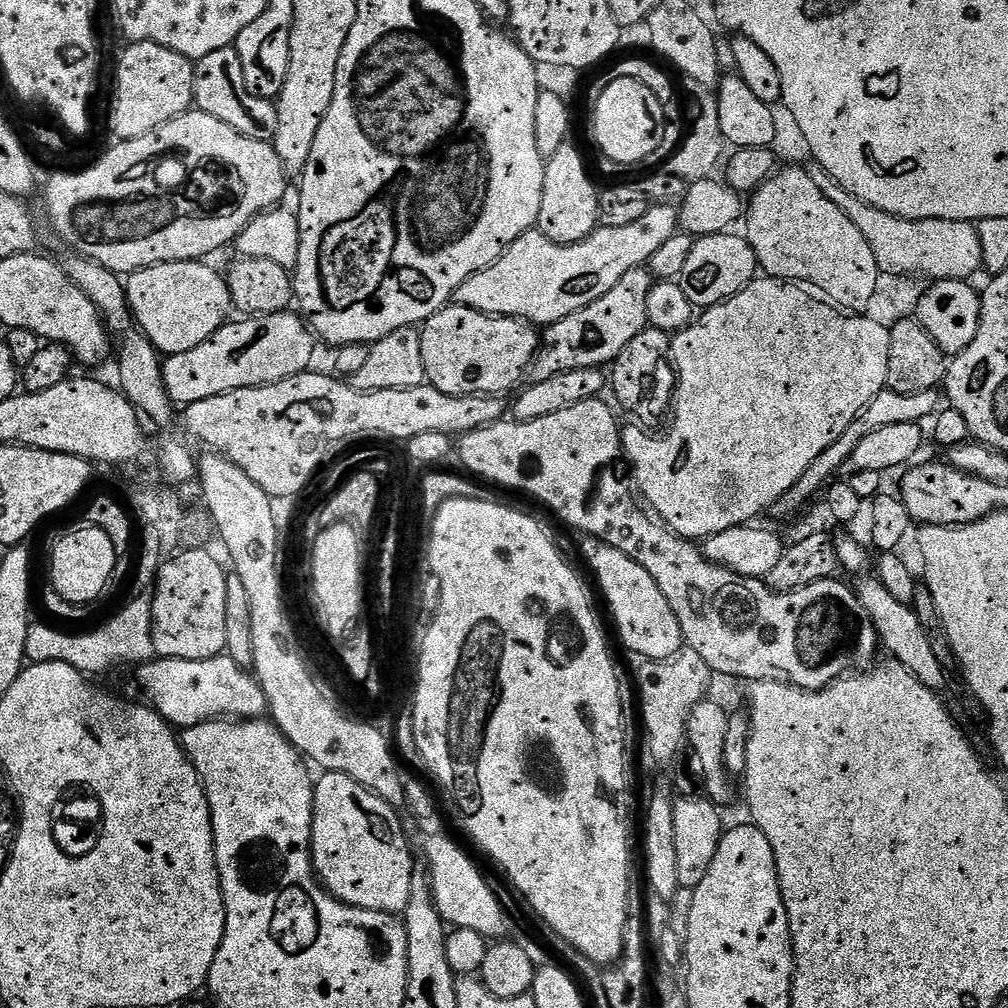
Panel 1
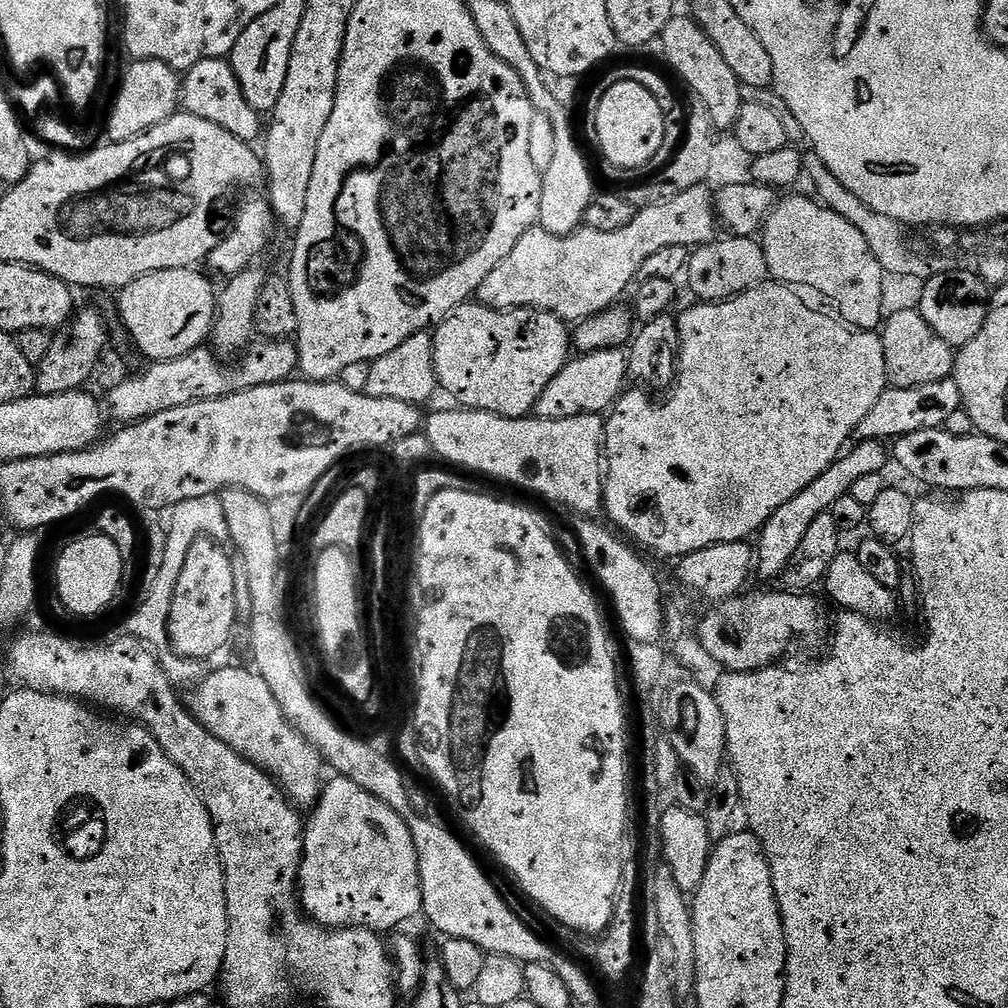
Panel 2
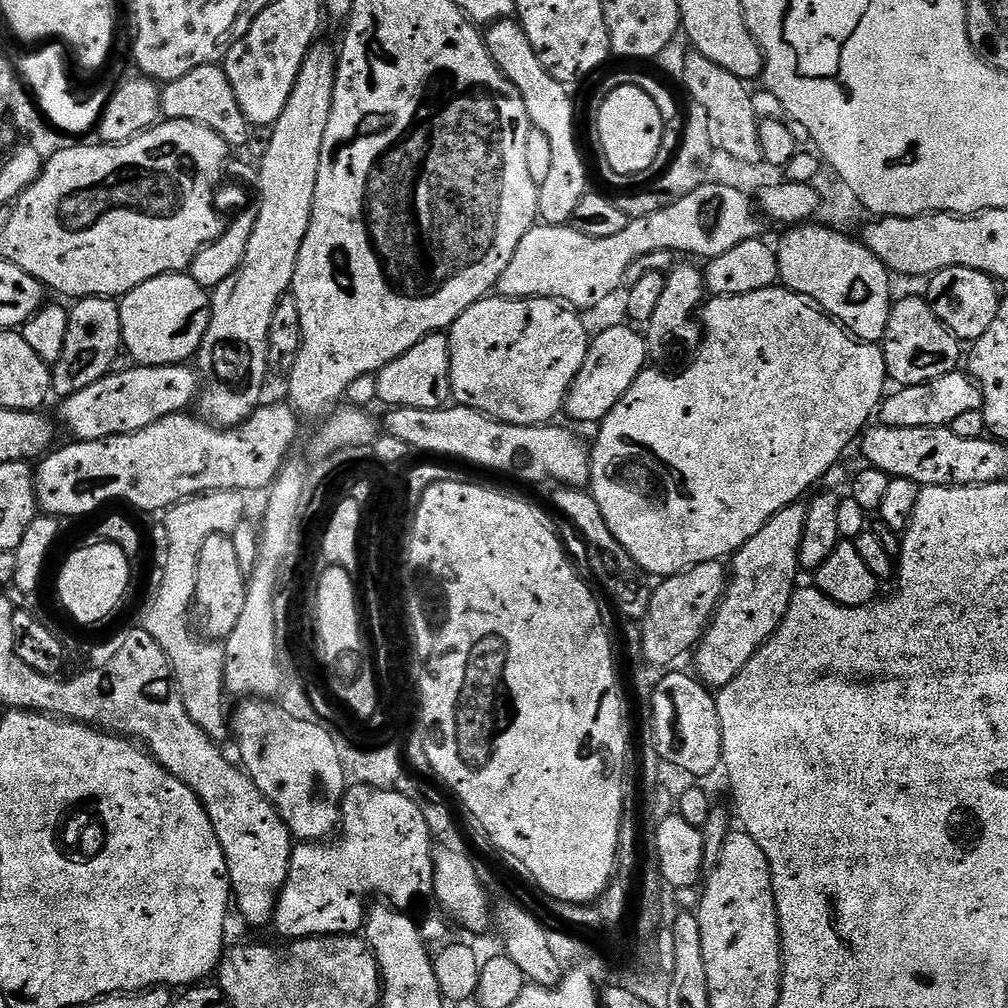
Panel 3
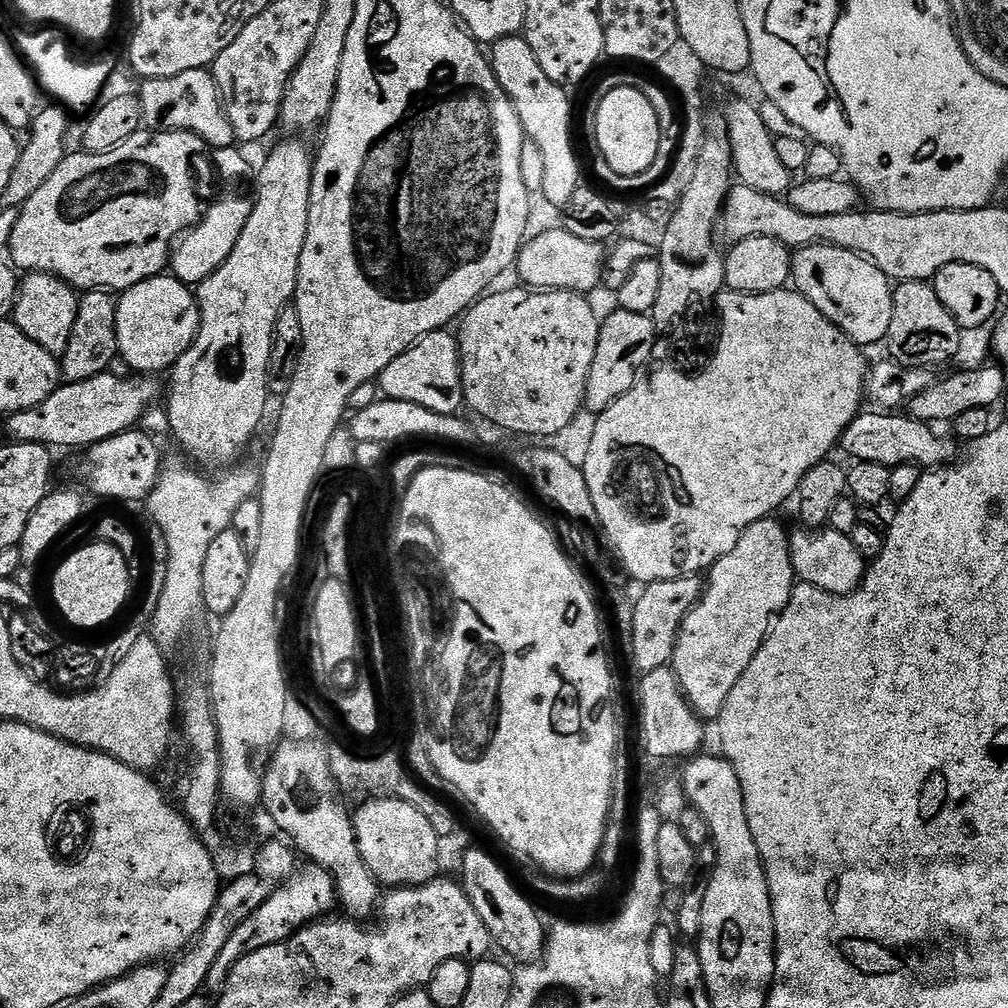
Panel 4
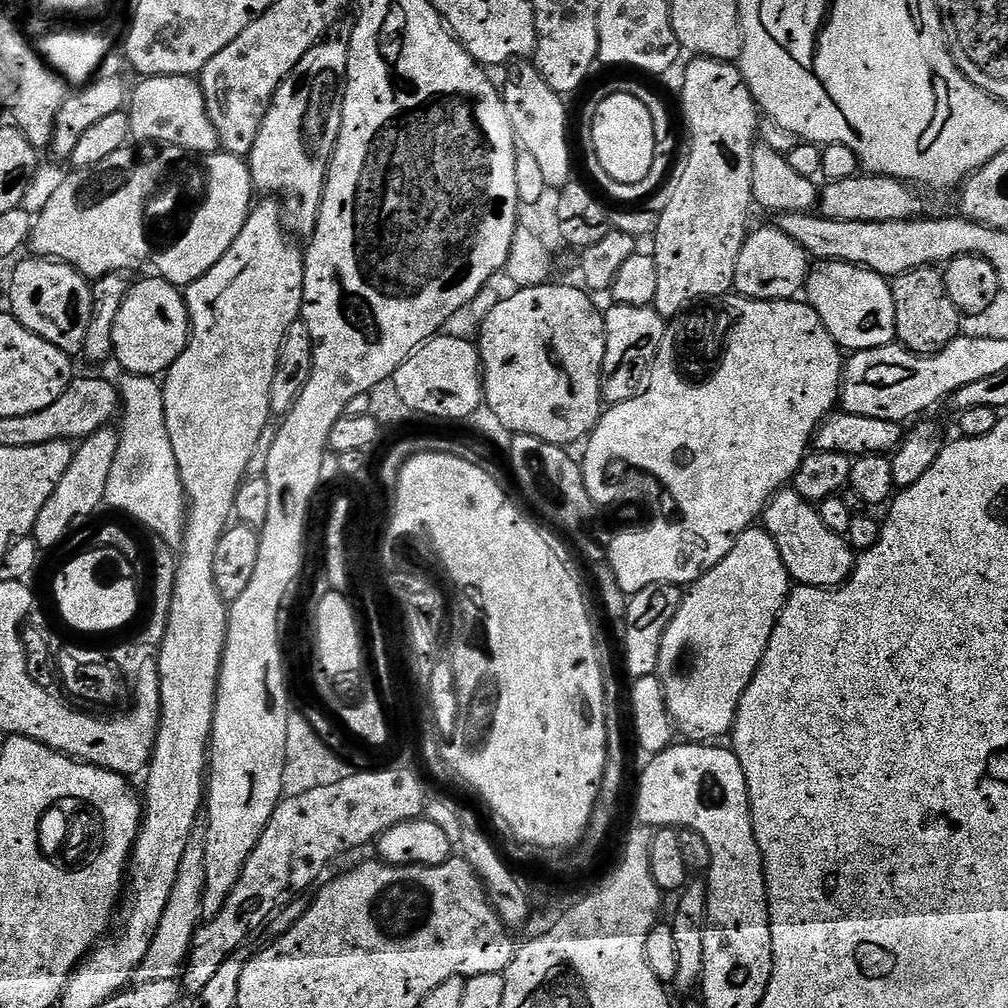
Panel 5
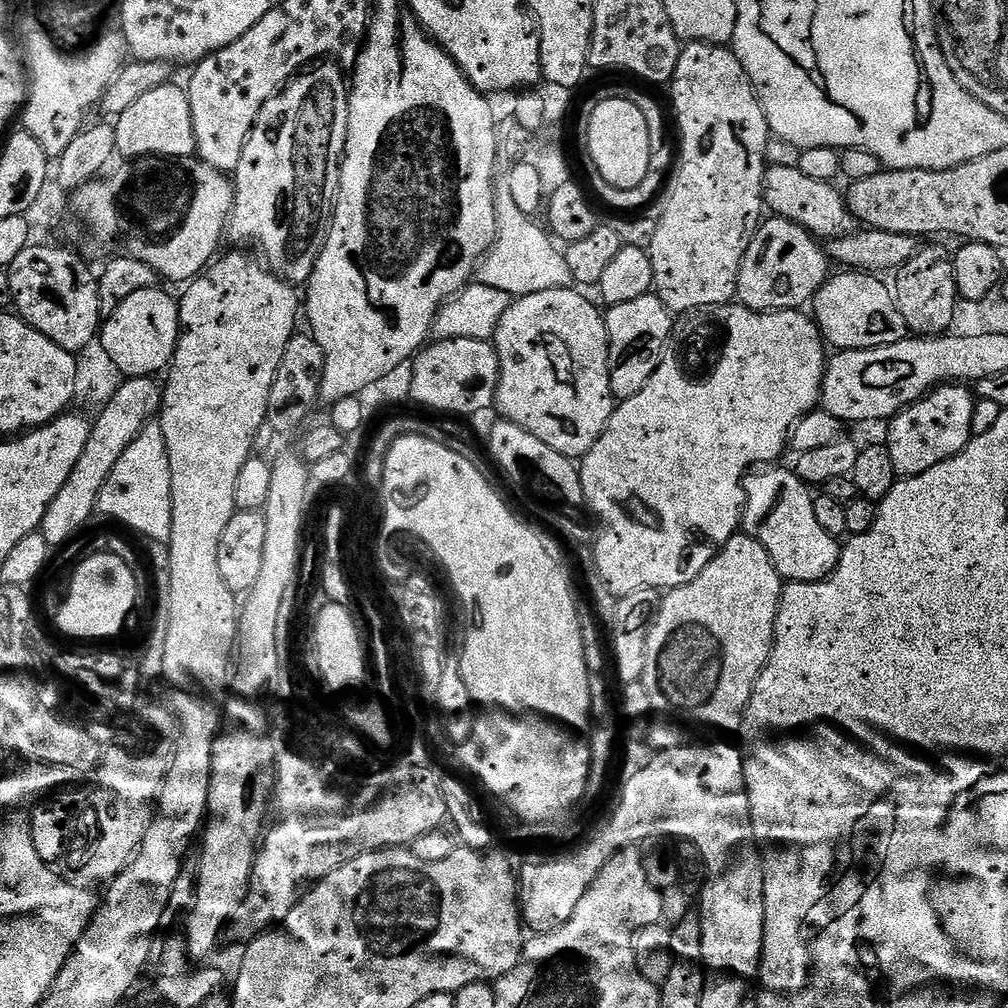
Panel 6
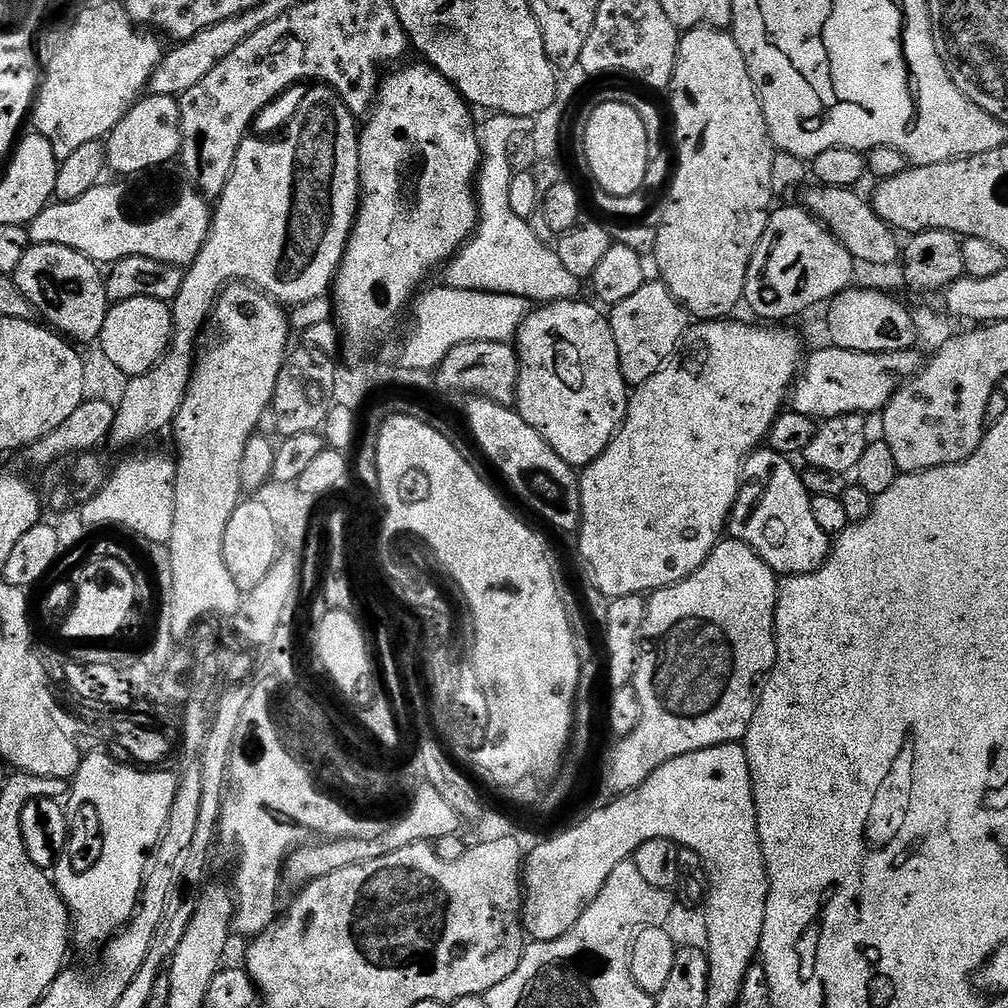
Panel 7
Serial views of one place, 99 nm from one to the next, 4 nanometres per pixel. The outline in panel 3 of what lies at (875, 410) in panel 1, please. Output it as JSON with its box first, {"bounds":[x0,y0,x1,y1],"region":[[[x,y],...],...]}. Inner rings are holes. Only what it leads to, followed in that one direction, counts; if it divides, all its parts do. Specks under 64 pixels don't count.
{"bounds":[878,370,984,428],"region":[[[964,370],[951,372],[930,382],[922,382],[918,386],[900,386],[892,391],[885,395],[878,409],[879,423],[886,426],[946,428],[954,418],[966,414],[966,410],[981,410],[984,403],[979,384]]]}

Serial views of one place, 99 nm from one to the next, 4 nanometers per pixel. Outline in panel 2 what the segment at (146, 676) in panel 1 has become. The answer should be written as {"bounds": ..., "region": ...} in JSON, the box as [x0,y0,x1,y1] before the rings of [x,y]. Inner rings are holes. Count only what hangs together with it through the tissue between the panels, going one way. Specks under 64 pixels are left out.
{"bounds":[190,668,322,810],"region":[[[220,668],[209,676],[207,673],[195,685],[190,711],[214,738],[268,773],[297,809],[311,810],[320,799],[322,787],[320,752],[282,714],[266,678],[248,668]]]}

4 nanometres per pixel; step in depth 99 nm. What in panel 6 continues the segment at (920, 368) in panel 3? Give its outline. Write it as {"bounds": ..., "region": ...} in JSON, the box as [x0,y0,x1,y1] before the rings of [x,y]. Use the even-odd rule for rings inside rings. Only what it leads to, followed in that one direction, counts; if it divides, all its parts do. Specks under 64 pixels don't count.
{"bounds":[894,242,958,338],"region":[[[940,242],[925,243],[928,244],[925,248],[924,245],[917,247],[916,252],[911,258],[895,273],[896,284],[894,283],[894,295],[896,305],[906,322],[909,333],[915,334],[920,338],[925,336],[939,336],[947,333],[953,327],[954,308],[958,299],[956,283],[954,282],[953,253],[951,251],[947,252],[942,245],[936,243]]]}

